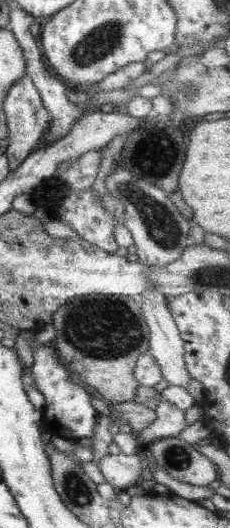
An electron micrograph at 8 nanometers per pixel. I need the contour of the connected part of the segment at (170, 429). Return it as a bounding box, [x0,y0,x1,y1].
[134,399,186,449]

